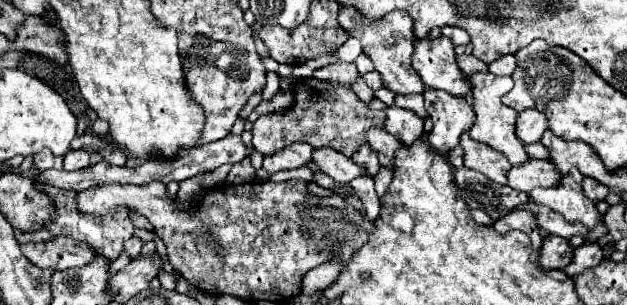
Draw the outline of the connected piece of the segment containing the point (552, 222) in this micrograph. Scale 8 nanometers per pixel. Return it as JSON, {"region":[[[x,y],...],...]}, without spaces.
{"region":[[[527,203],[527,205],[521,205],[517,209],[527,209],[535,215],[537,219],[537,225],[543,229],[543,231],[549,231],[553,235],[561,235],[565,239],[573,237],[573,235],[587,235],[585,229],[581,229],[581,225],[569,225],[569,221],[565,221],[559,213],[553,213],[551,209],[545,209],[541,205],[535,205],[535,203]]]}

